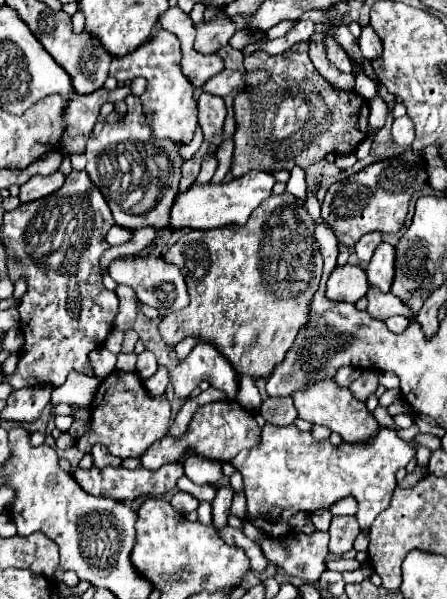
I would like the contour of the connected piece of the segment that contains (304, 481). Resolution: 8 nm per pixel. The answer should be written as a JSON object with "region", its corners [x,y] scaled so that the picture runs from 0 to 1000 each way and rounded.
{"region":[[[595,708],[582,725],[582,741],[537,755],[515,775],[546,795],[550,865],[595,895],[640,898],[653,888],[649,865],[662,855],[698,858],[716,848],[738,848],[774,828],[801,835],[801,871],[810,888],[823,888],[832,868],[872,841],[890,781],[904,781],[926,758],[926,748],[917,748],[886,718],[855,711],[823,741],[761,738],[747,745],[738,735],[702,735],[694,721],[671,721],[658,708]]]}

